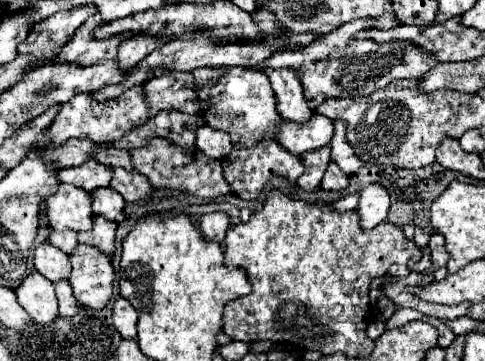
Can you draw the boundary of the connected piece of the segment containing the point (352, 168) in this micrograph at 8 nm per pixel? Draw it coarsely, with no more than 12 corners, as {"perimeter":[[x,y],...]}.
{"perimeter":[[336,121],[332,161],[356,175],[364,161],[346,139],[344,123]]}

